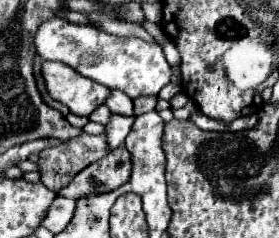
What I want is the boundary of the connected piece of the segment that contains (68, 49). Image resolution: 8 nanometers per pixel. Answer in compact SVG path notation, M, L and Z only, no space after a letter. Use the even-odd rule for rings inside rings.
M46 19L40 23L34 33L36 53L48 61L60 61L80 75L102 83L106 87L116 87L128 97L140 95L158 95L158 91L172 81L172 65L166 61L162 43L144 41L144 39L118 39L112 35L102 35L90 25L74 25L64 19Z

